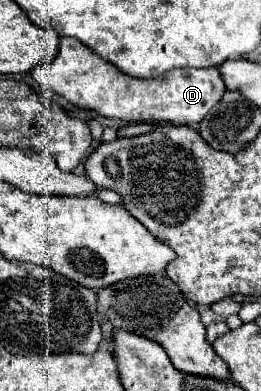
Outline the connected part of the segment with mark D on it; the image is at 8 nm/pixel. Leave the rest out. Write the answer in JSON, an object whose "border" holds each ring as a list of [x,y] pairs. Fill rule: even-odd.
{"border":[[[63,37],[59,53],[51,61],[35,67],[33,77],[43,89],[65,97],[77,107],[129,123],[195,125],[203,121],[203,117],[223,99],[223,91],[227,91],[217,67],[173,69],[157,79],[127,77],[127,73],[119,73],[113,65],[103,61],[103,57],[91,53],[91,49],[73,37]]]}

